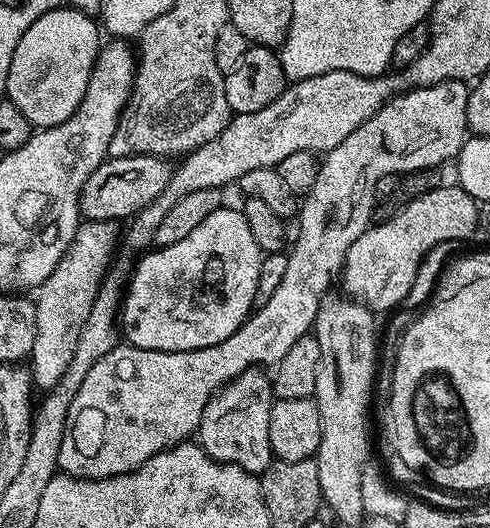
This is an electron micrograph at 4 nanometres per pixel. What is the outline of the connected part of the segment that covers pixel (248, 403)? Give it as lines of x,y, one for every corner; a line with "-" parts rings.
251,369
240,373
234,380
214,394
204,409
204,417
196,432
197,442
218,463
231,463
248,473
261,476
264,469
272,462
270,442
268,441
268,417
274,404
272,379
265,370

